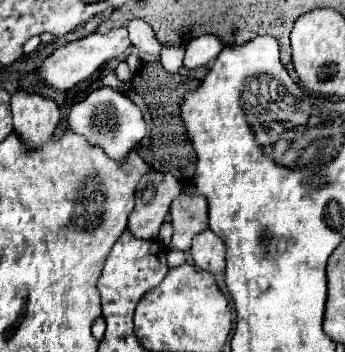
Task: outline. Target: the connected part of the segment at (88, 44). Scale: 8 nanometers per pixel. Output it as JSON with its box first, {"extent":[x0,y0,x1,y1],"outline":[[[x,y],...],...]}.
{"extent":[36,28,130,90],"outline":[[[114,28],[106,34],[88,34],[86,38],[80,38],[80,40],[74,40],[74,42],[68,42],[66,46],[60,46],[56,48],[42,64],[40,68],[36,68],[36,74],[38,78],[54,88],[54,90],[70,90],[72,86],[76,86],[78,82],[90,78],[104,62],[124,54],[126,50],[130,48],[130,38],[128,38],[128,30],[126,28]]]}

